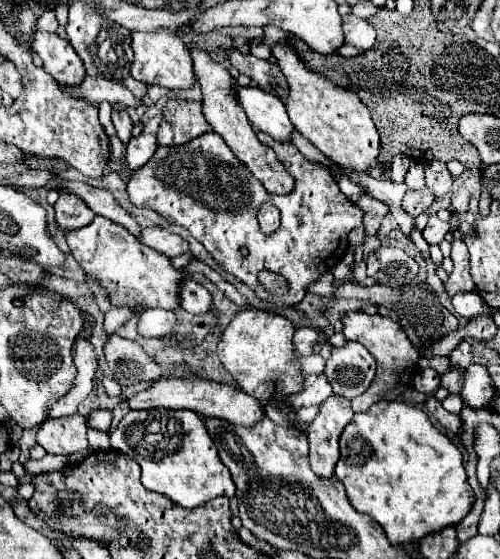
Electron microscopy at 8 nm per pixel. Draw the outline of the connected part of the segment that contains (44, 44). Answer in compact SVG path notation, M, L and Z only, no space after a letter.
M35 32L33 50L41 56L45 70L59 82L67 86L75 86L83 80L85 68L81 58L75 54L69 40L61 38L57 32Z

